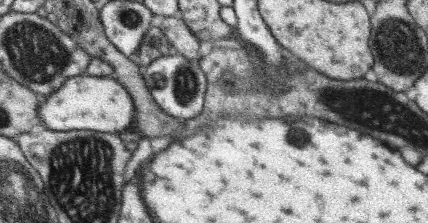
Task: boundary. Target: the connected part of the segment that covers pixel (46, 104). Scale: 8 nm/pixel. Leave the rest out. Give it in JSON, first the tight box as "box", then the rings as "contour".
{"box":[37,75,134,134],"contour":[[[78,75],[66,79],[57,91],[41,98],[37,114],[42,127],[50,131],[87,130],[98,133],[120,134],[134,123],[133,101],[129,93],[114,78]]]}

